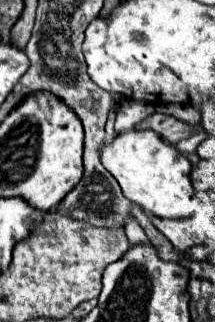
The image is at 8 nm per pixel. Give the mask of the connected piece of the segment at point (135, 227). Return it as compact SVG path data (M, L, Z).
M136 220L126 222L126 236L128 236L130 244L150 244L148 236L144 234L144 230L140 228L140 224Z

